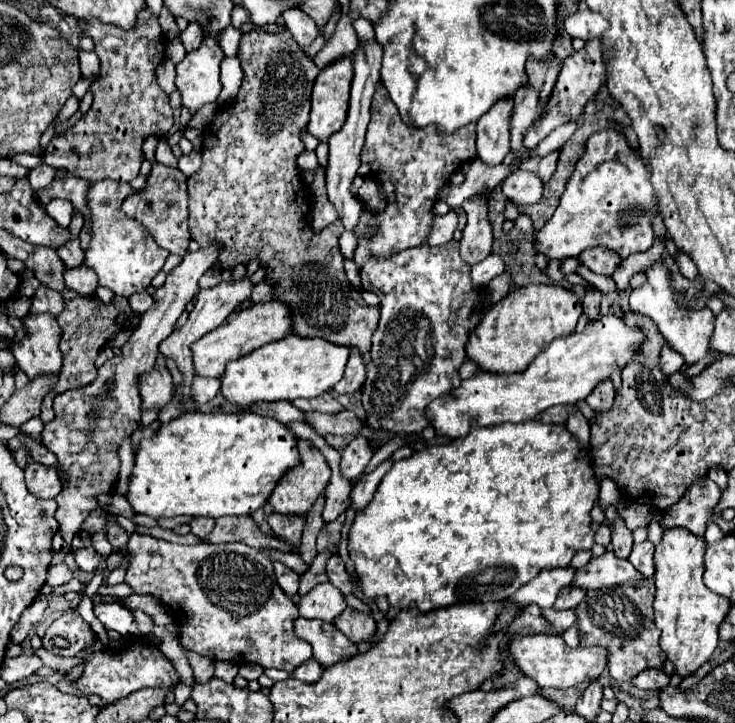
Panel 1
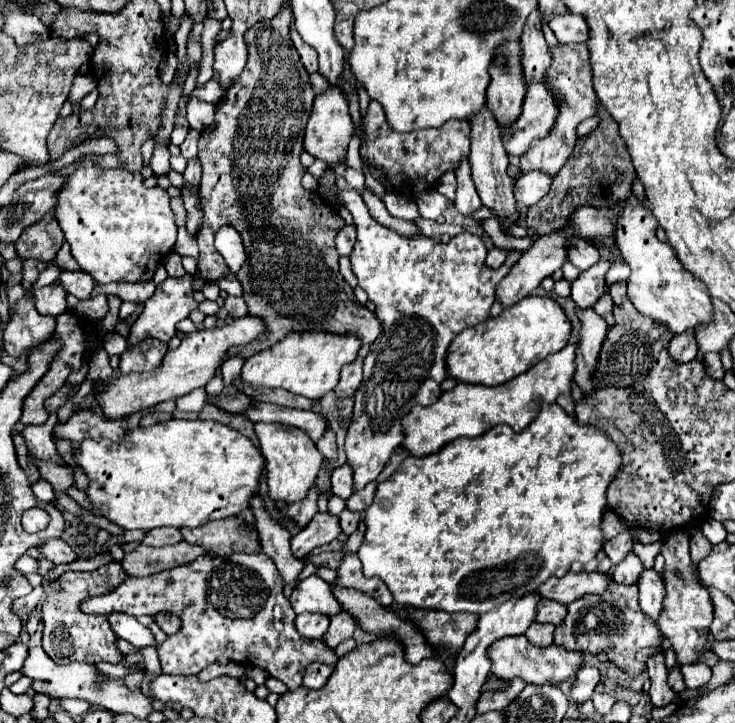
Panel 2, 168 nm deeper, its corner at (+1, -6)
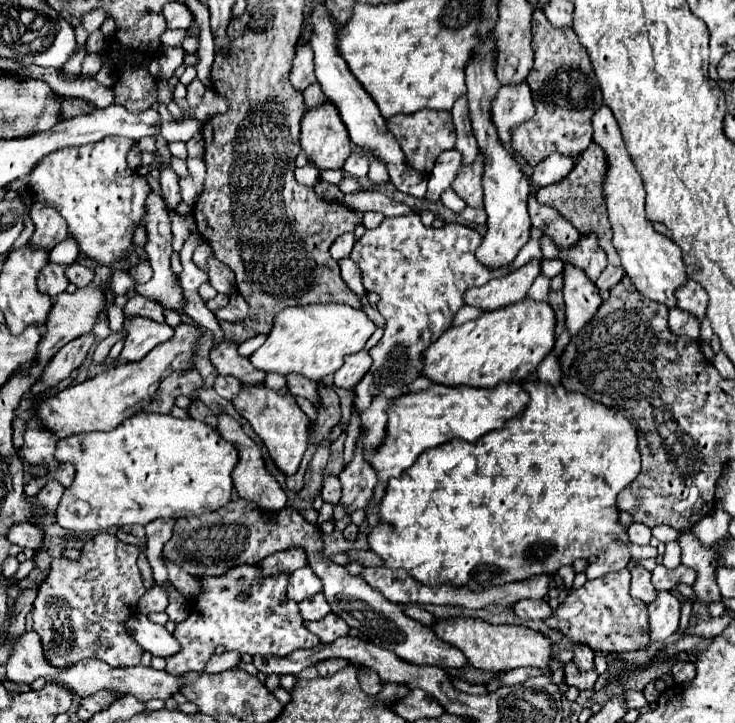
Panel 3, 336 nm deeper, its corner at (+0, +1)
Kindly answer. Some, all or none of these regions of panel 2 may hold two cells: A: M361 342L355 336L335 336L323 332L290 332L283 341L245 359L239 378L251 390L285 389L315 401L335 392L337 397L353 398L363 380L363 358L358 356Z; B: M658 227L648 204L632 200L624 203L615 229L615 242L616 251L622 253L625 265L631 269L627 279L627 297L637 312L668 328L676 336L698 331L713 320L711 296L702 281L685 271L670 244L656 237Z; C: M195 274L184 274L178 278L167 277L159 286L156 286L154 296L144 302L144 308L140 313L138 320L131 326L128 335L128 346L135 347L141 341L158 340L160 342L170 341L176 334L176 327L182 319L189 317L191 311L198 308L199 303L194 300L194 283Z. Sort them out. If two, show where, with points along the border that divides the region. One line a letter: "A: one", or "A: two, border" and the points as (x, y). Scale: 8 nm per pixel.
A: two, border (357, 356), (341, 367), (339, 379), (333, 391)
B: one
C: one

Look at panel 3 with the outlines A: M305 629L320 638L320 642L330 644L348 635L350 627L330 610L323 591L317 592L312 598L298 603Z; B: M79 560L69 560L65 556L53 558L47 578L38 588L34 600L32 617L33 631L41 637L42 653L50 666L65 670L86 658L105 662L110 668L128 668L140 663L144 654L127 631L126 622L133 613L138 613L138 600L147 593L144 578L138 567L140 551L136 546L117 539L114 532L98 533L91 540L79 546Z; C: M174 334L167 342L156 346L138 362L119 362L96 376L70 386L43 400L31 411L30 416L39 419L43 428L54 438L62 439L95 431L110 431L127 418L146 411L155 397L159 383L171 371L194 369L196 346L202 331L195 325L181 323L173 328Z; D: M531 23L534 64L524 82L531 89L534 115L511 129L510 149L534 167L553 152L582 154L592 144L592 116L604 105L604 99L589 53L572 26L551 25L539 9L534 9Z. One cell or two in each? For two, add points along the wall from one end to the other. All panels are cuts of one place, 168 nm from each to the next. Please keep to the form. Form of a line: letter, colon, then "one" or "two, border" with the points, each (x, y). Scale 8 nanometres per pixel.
A: two, border (332, 611), (319, 619), (304, 621)
B: one
C: one
D: one

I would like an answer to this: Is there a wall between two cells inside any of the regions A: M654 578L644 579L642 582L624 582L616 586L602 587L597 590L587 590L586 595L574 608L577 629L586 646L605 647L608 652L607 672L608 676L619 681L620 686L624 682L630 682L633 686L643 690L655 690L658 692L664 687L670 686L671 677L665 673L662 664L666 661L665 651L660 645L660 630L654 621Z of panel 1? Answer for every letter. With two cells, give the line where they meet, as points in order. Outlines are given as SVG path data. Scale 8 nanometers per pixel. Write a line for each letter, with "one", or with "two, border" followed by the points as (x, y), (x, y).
A: two, border (661, 668), (651, 667), (642, 670), (629, 681)

